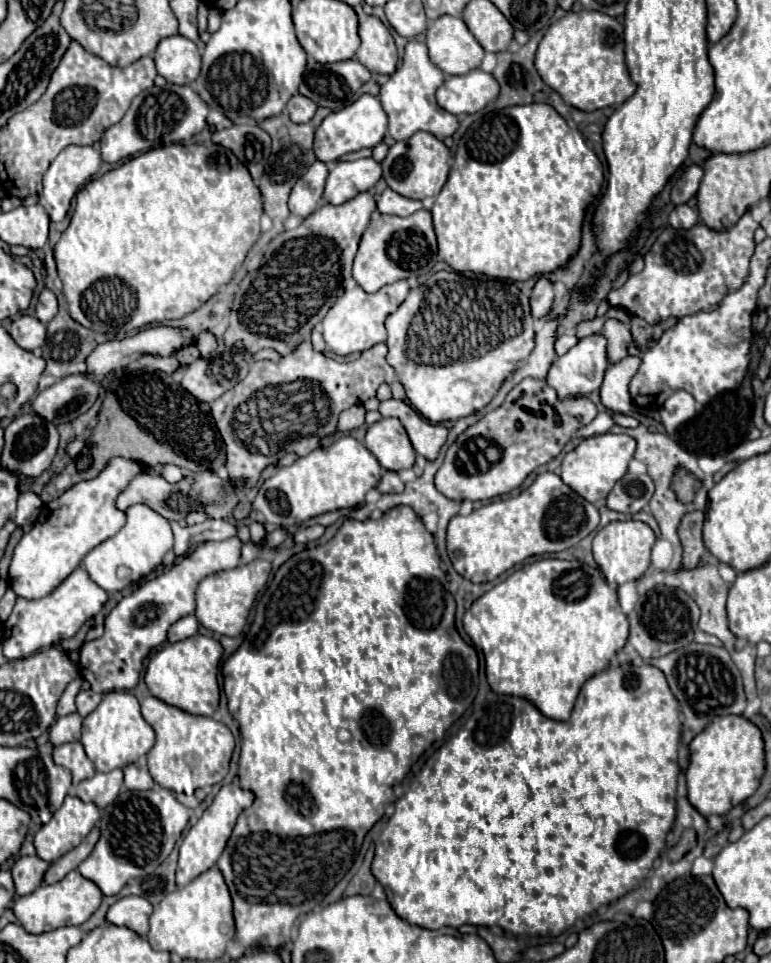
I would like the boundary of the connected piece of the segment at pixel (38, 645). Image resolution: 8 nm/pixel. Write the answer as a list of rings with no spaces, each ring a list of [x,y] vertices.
[[[83,567],[75,569],[53,593],[41,599],[17,597],[13,613],[5,621],[3,629],[3,655],[7,659],[23,659],[37,653],[39,649],[57,645],[61,639],[73,637],[87,619],[95,617],[101,611],[107,599],[107,591],[93,583]]]

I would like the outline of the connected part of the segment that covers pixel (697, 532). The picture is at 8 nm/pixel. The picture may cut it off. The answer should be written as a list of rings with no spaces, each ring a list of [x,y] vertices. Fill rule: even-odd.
[[[691,511],[681,517],[677,535],[683,547],[683,559],[681,565],[685,569],[695,569],[701,563],[701,557],[707,553],[703,539],[701,539],[701,527],[703,527],[703,511]]]

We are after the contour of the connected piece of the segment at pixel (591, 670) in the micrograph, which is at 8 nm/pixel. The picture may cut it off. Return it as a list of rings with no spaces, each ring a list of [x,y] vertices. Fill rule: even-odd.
[[[541,559],[513,571],[465,611],[463,627],[473,645],[483,651],[487,681],[495,693],[525,697],[545,717],[559,721],[571,717],[581,685],[595,673],[605,671],[629,637],[629,621],[603,573],[581,561],[561,559]]]

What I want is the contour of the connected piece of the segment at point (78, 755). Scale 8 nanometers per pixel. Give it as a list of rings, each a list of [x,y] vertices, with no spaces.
[[[79,741],[75,743],[65,743],[53,749],[53,761],[65,769],[71,771],[73,775],[73,785],[77,785],[83,779],[89,779],[95,775],[93,763],[87,759],[83,745]]]

